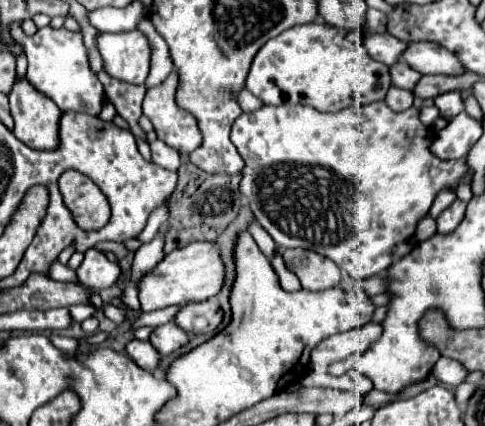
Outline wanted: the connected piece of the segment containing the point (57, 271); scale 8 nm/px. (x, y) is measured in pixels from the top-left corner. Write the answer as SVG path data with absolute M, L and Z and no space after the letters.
M57 259L51 263L51 267L49 267L49 275L53 277L53 279L59 279L59 281L75 281L77 283L77 279L75 279L75 271L71 271L67 265L61 265Z

